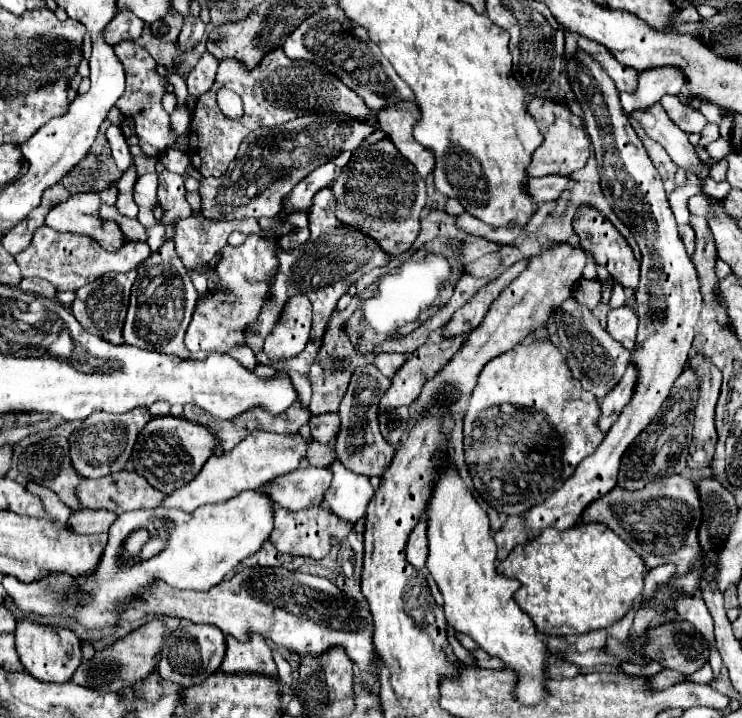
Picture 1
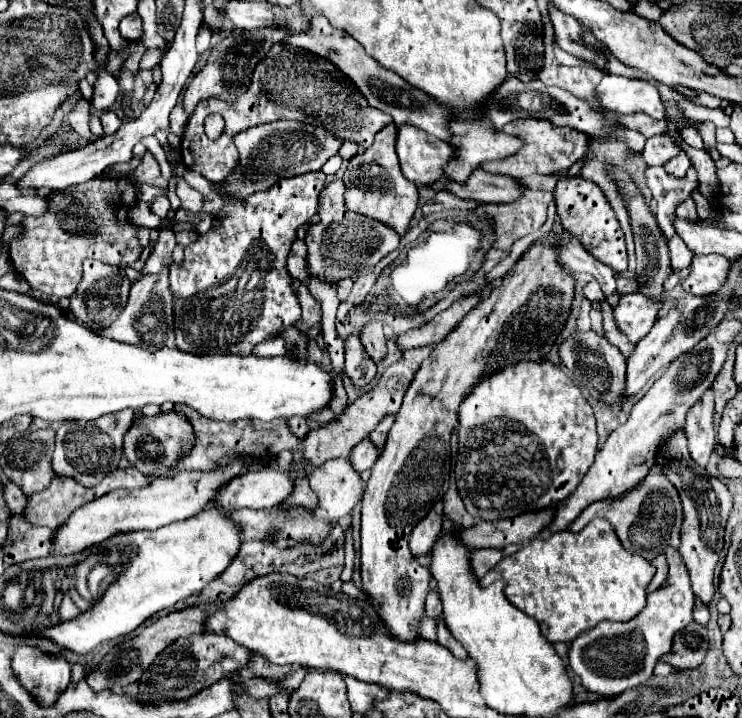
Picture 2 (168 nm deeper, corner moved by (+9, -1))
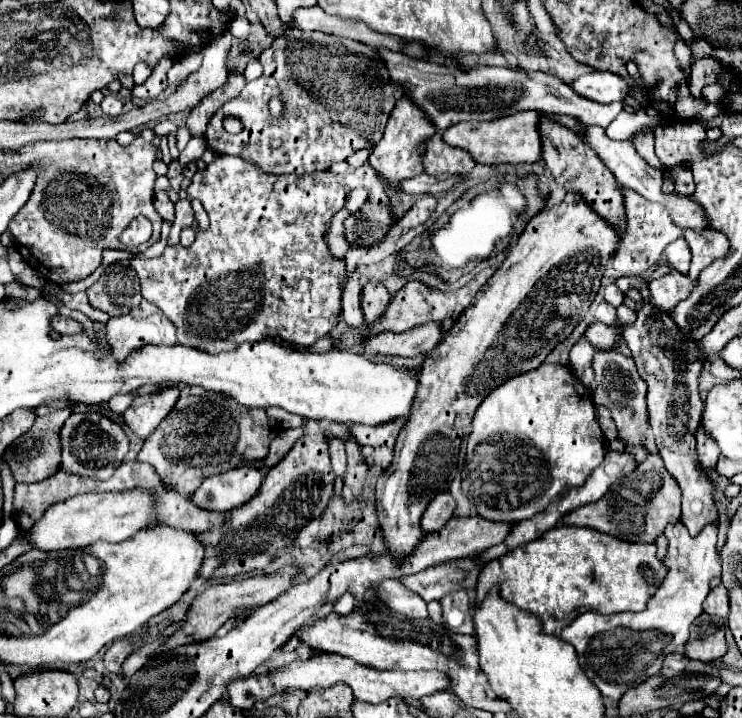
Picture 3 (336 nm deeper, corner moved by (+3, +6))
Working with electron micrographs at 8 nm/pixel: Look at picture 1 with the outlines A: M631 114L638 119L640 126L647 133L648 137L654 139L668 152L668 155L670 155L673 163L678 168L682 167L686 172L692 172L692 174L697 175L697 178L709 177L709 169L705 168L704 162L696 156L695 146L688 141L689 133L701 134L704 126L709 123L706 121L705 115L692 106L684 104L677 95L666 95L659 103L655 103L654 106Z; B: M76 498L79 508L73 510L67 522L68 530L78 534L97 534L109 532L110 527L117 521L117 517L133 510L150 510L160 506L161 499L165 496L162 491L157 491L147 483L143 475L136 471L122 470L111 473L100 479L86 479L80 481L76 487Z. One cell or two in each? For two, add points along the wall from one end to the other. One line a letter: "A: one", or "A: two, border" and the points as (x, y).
A: two, border (659, 101), (667, 116), (687, 134)
B: two, border (78, 509), (105, 508), (112, 510), (118, 515)

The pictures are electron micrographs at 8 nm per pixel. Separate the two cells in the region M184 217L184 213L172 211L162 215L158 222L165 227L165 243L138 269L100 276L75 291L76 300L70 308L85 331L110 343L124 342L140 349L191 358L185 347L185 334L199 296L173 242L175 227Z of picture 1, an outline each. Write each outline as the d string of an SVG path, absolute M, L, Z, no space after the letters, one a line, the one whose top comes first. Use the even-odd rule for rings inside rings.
M170 211L170 213L164 213L158 221L165 227L165 243L138 267L138 278L131 289L122 337L124 343L135 345L140 349L191 358L191 354L185 347L185 334L199 296L189 271L177 255L175 242L173 242L175 227L184 217L186 217L184 213Z
M133 269L127 273L100 276L75 291L76 300L70 308L85 331L89 331L89 333L93 333L110 343L123 343L122 328L129 307L131 289L138 278L138 272L138 269Z

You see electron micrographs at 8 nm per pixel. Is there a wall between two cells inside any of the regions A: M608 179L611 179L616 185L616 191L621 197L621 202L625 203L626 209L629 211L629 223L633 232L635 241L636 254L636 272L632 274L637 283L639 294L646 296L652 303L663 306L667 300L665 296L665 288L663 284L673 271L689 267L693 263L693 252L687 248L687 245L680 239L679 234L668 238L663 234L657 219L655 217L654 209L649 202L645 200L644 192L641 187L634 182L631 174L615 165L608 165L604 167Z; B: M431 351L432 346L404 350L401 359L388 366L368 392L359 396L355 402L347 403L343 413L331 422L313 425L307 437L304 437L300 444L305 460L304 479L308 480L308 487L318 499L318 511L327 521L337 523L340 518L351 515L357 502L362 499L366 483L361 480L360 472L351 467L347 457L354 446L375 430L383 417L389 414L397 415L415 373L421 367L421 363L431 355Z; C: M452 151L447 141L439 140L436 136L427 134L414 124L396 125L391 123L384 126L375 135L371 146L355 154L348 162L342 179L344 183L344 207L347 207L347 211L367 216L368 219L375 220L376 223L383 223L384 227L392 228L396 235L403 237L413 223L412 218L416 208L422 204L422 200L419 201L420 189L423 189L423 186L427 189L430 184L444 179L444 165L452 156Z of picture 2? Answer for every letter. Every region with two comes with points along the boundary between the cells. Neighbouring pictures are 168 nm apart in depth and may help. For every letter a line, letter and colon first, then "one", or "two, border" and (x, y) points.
A: two, border (668, 239), (670, 266), (674, 270)
B: two, border (346, 458), (344, 456), (334, 457), (320, 465), (314, 465), (308, 461), (305, 462)
C: two, border (397, 125), (394, 148), (400, 170), (411, 182), (420, 188)

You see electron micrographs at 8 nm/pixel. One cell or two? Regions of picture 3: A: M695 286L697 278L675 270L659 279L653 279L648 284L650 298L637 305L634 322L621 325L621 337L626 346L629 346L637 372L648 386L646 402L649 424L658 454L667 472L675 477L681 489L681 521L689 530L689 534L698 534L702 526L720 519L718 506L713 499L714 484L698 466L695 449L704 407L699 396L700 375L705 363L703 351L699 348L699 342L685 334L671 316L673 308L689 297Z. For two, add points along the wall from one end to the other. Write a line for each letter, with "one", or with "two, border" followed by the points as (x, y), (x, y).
A: two, border (645, 301), (649, 301), (657, 308), (667, 310), (670, 313)

